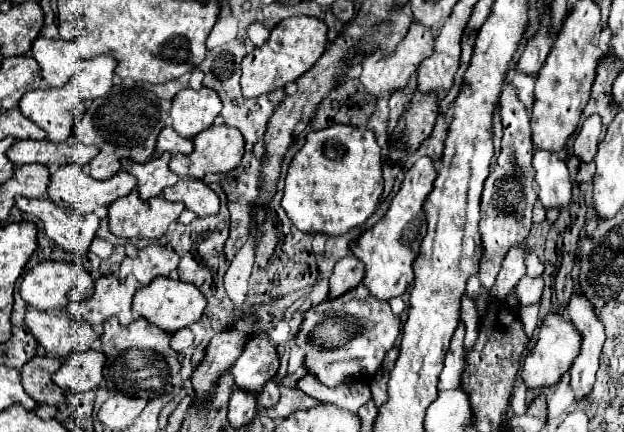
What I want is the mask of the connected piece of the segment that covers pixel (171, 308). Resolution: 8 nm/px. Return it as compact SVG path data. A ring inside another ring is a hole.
M157 276L151 284L141 286L133 298L133 312L147 318L149 322L153 322L155 326L159 326L165 332L177 332L185 326L191 326L193 322L197 322L203 316L205 306L207 306L207 300L197 290L197 286L185 284L185 282L173 280L173 278L163 278L163 276Z

